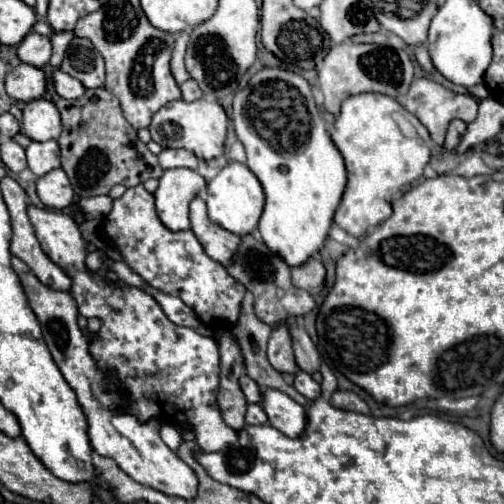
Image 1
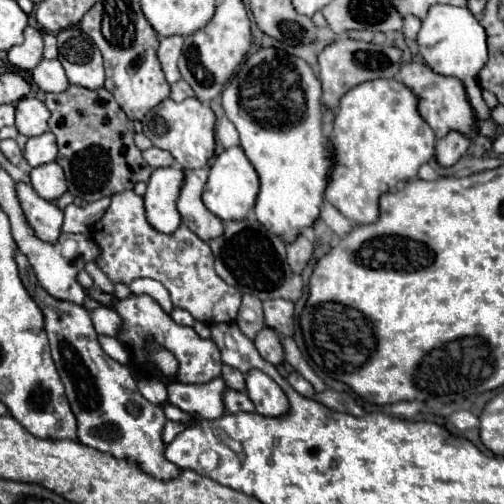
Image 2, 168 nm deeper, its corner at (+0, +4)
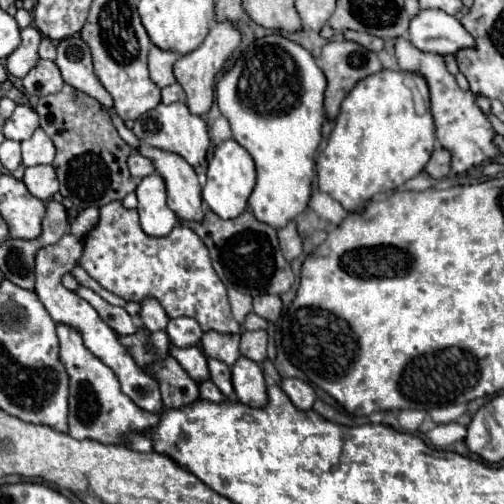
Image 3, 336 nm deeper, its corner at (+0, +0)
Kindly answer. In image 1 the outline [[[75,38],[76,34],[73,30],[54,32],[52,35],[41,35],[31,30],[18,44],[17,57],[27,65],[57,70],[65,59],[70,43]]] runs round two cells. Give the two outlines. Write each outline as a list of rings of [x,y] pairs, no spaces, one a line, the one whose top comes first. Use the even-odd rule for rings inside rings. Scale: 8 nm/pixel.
[[[31,30],[17,47],[17,57],[22,63],[43,69],[48,67],[53,51],[51,35]]]
[[[75,31],[54,32],[51,35],[52,39],[52,55],[49,61],[48,67],[52,70],[60,68],[63,59],[65,59],[65,53],[71,42],[76,38]]]

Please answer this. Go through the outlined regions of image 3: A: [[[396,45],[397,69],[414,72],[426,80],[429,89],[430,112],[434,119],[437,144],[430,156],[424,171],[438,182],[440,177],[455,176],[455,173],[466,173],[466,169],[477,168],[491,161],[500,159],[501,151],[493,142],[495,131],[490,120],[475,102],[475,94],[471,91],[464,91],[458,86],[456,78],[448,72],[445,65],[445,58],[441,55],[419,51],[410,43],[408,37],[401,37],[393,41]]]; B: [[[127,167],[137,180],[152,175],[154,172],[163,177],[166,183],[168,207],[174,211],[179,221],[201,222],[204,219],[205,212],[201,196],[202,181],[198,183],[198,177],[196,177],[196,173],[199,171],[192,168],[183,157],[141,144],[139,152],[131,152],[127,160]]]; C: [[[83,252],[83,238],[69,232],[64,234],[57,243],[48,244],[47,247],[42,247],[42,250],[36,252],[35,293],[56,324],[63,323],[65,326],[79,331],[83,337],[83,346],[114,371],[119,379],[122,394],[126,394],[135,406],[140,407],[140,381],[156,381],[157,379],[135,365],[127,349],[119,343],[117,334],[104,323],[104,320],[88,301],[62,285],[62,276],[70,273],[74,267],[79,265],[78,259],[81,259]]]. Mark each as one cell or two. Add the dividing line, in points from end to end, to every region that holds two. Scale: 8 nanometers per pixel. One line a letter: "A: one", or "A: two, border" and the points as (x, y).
A: two, border (436, 144), (443, 146), (451, 155), (451, 174)
B: two, border (138, 153), (145, 155), (153, 163), (155, 171)
C: one

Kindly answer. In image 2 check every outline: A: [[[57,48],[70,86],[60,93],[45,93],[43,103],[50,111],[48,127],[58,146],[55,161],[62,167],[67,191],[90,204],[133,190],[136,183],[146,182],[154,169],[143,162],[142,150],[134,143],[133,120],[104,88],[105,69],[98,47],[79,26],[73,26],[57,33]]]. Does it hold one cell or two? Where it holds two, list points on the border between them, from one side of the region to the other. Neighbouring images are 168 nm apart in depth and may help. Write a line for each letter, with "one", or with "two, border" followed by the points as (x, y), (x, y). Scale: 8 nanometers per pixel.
A: two, border (70, 84), (77, 84), (91, 89), (103, 88)

